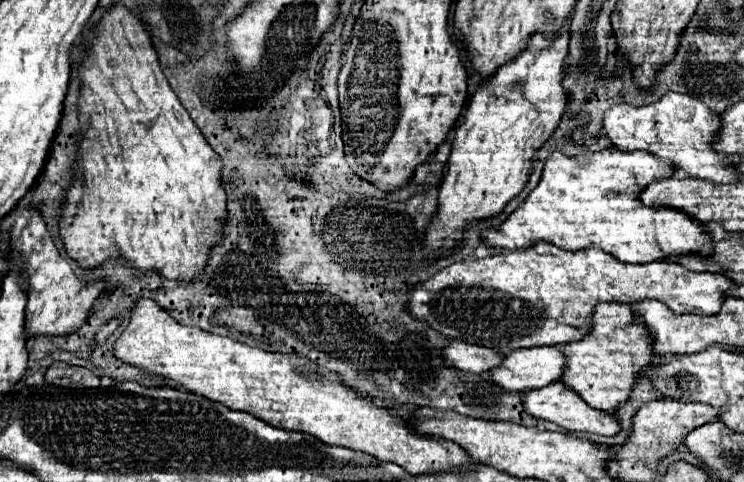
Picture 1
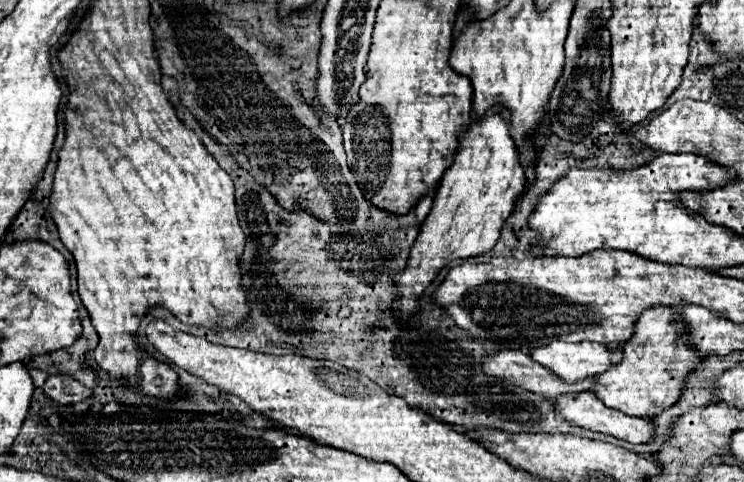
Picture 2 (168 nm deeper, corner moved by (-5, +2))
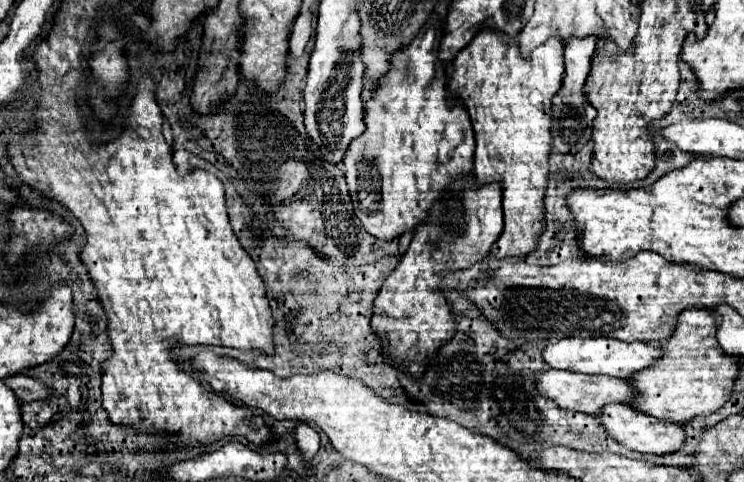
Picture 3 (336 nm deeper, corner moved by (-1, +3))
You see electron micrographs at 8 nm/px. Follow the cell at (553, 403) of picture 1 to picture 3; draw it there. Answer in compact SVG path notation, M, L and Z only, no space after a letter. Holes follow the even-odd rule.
M604 404L602 412L596 414L598 422L606 428L606 432L618 440L622 446L630 448L630 450L638 450L638 452L648 452L648 454L666 454L666 452L676 452L686 434L682 430L682 426L674 426L674 424L666 424L654 416L648 414L640 414L636 412L632 406L628 404Z

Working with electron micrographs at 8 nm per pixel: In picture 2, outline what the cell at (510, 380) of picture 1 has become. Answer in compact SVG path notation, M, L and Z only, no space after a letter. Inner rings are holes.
M552 341L550 345L532 351L532 359L554 371L564 381L580 381L604 373L622 357L622 349L616 345L602 343L562 343Z

